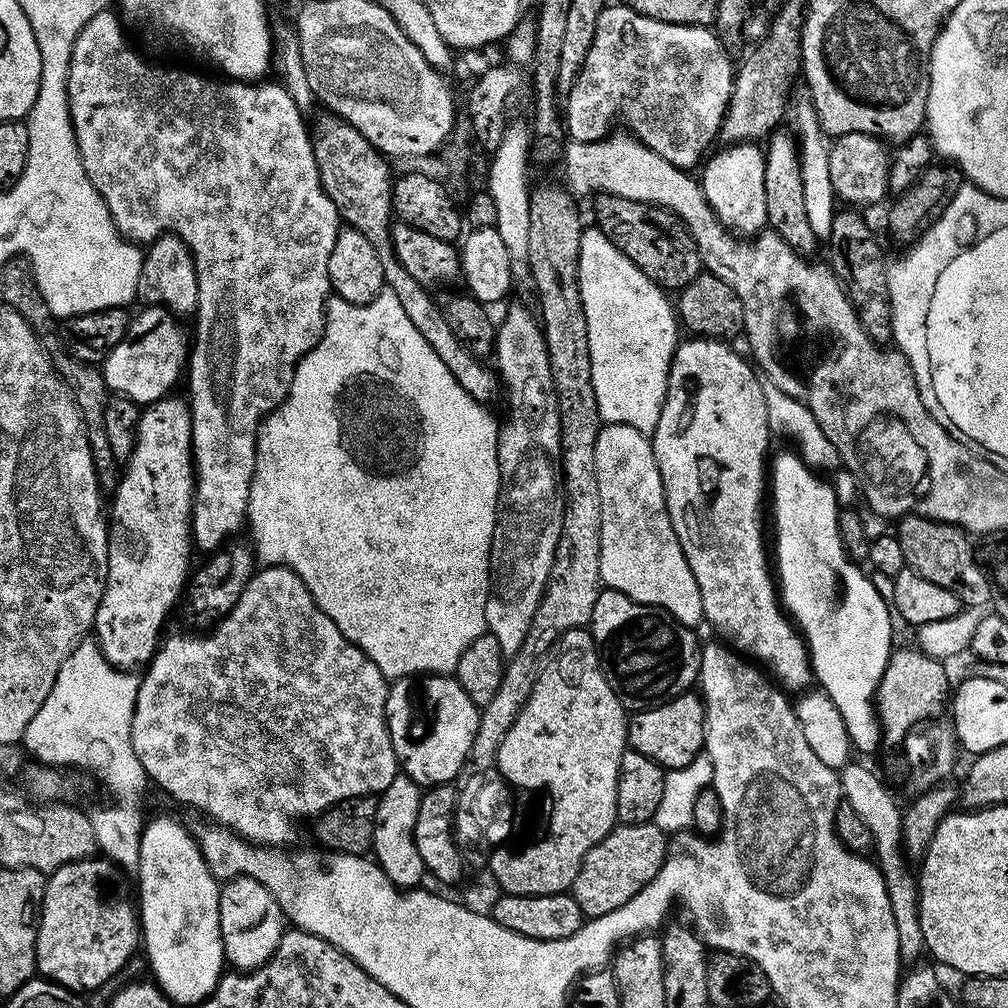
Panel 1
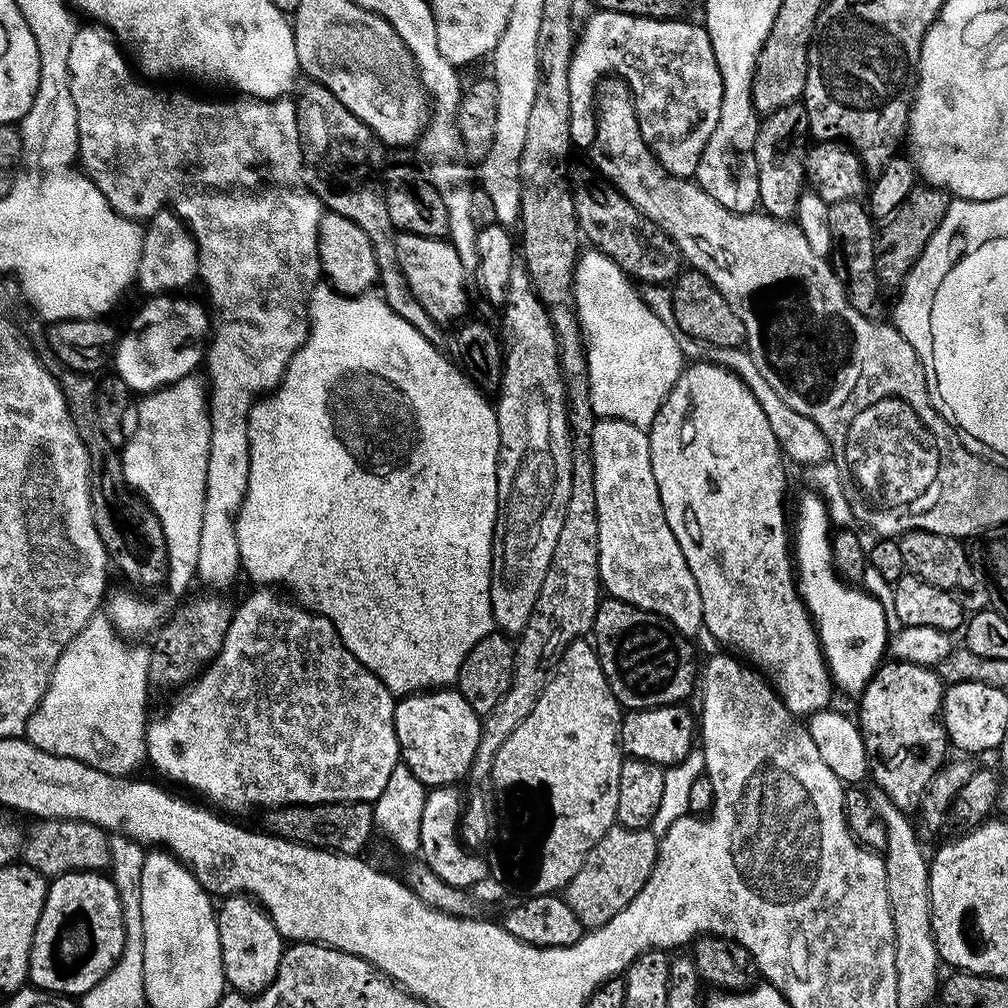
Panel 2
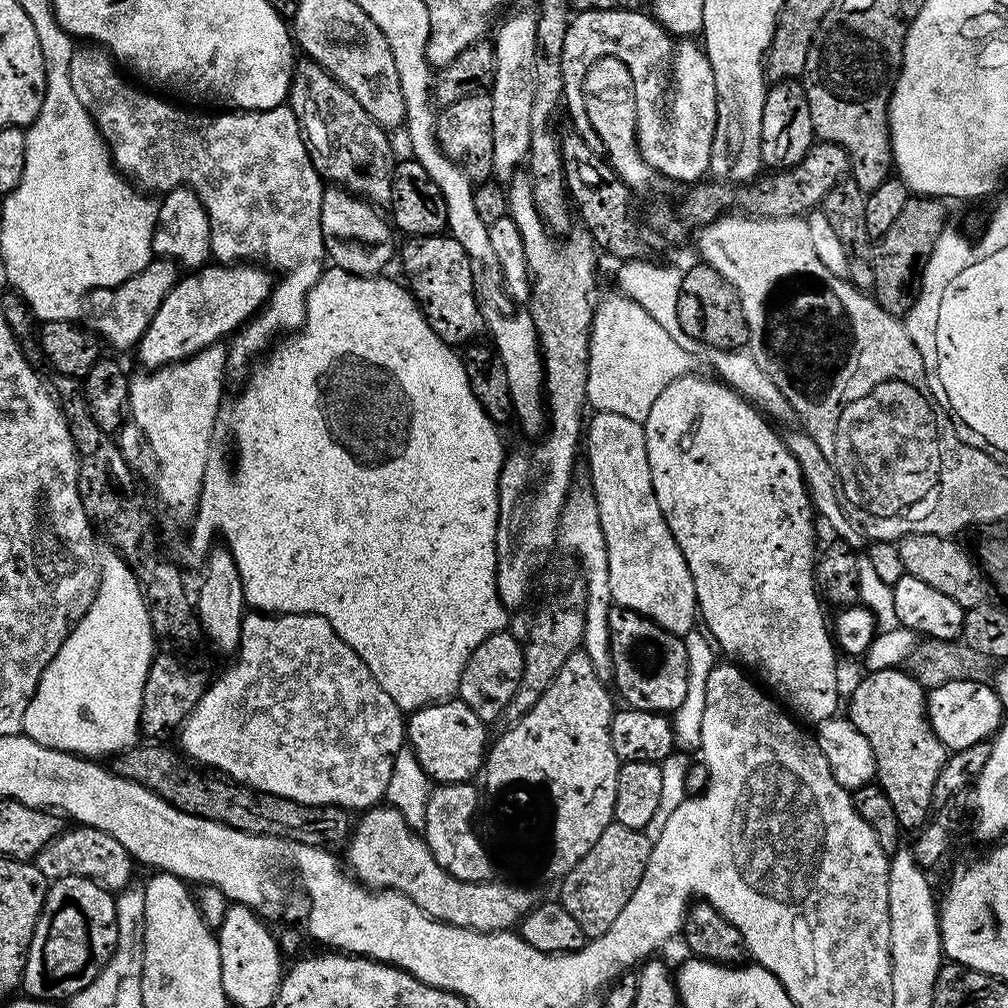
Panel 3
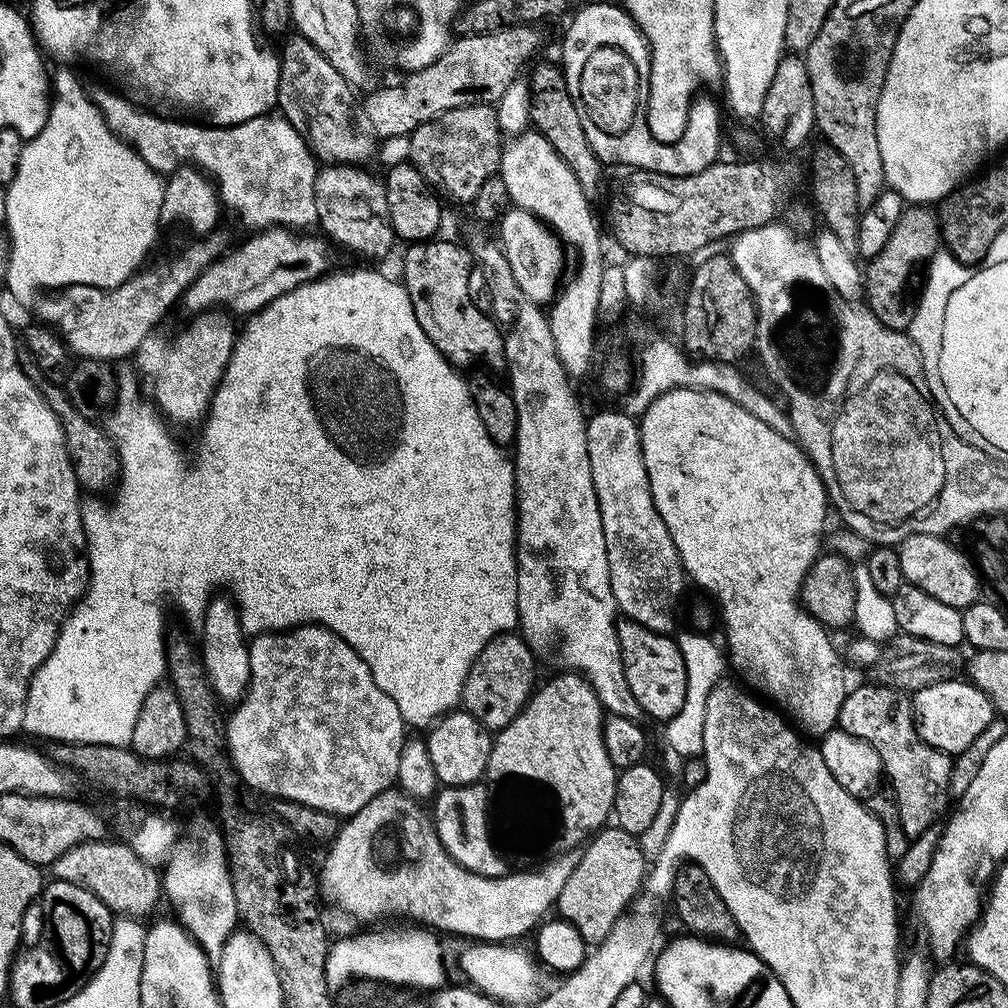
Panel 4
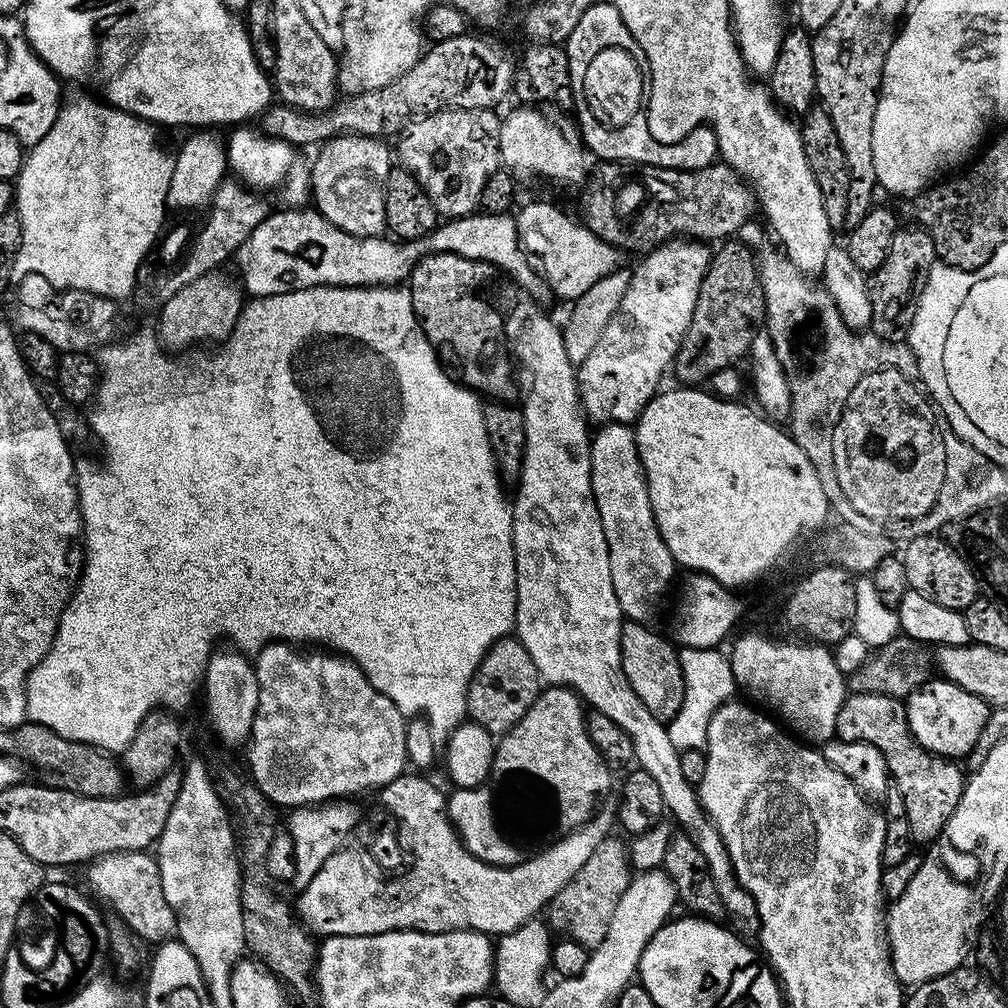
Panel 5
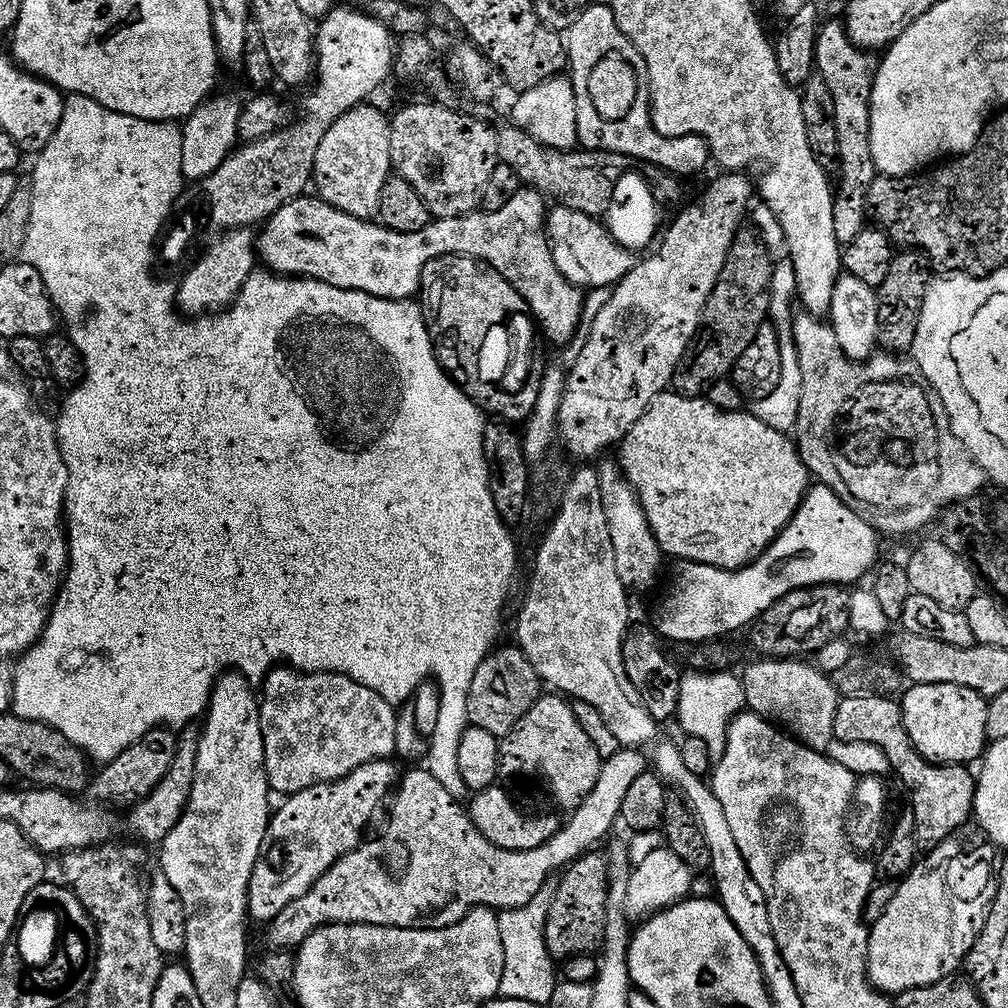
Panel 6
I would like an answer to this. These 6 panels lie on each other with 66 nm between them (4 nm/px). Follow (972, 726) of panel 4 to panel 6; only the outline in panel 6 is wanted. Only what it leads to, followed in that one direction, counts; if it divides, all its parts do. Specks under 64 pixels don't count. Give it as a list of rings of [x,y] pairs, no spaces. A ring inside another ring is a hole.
[[[909,683],[907,687],[903,689],[904,697],[899,697],[898,703],[902,722],[906,726],[906,734],[910,734],[910,742],[918,750],[918,754],[931,760],[933,764],[967,765],[968,760],[979,761],[988,740],[986,718],[989,701],[966,686]]]

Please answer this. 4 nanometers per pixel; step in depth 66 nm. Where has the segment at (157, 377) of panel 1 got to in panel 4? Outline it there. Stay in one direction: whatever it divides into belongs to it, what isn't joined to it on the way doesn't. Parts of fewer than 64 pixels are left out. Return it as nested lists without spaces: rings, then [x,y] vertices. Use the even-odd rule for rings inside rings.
[[[279,226],[249,235],[252,237],[245,244],[238,245],[233,252],[232,249],[225,251],[219,260],[214,260],[212,265],[184,291],[183,307],[188,307],[192,314],[204,314],[209,310],[227,310],[232,314],[261,312],[274,298],[293,292],[298,286],[308,284],[311,280],[321,279],[329,271],[328,263],[332,260],[331,254],[328,253],[330,244],[323,235],[308,235],[312,234],[301,234],[299,231]]]

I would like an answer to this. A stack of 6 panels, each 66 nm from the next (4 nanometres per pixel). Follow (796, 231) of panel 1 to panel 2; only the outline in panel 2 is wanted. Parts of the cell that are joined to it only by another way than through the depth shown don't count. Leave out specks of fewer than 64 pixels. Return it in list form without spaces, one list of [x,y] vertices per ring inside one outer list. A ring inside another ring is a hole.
[[[803,103],[786,104],[780,109],[765,115],[760,121],[758,142],[755,154],[758,158],[758,190],[760,191],[759,207],[775,220],[791,221],[799,206],[800,193],[806,188],[806,153],[810,148],[810,133],[808,130],[808,115]]]

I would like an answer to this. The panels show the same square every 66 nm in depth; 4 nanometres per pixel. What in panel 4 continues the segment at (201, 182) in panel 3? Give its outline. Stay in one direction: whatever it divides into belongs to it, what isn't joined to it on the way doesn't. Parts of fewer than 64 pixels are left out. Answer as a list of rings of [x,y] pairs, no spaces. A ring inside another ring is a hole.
[[[100,88],[97,92],[91,93],[92,101],[98,106],[98,110],[104,115],[104,121],[110,126],[110,130],[116,136],[119,136],[121,140],[126,144],[131,144],[135,148],[137,154],[152,167],[158,173],[171,174],[181,166],[195,166],[200,169],[201,172],[207,174],[214,181],[216,185],[216,191],[221,205],[225,209],[228,208],[245,224],[246,227],[252,228],[248,230],[263,230],[266,228],[290,228],[293,230],[308,230],[311,224],[317,223],[316,219],[316,203],[314,202],[314,182],[316,181],[316,174],[318,171],[318,161],[315,156],[312,155],[312,149],[309,148],[308,144],[298,134],[298,130],[294,130],[294,126],[290,126],[290,122],[284,119],[279,114],[265,114],[258,118],[250,118],[246,122],[241,124],[231,124],[225,128],[218,128],[215,126],[205,126],[200,122],[189,122],[184,118],[169,118],[164,114],[157,114],[149,109],[141,108],[140,105],[132,103],[127,96],[121,94],[119,91],[111,90],[107,92],[106,89]]]

